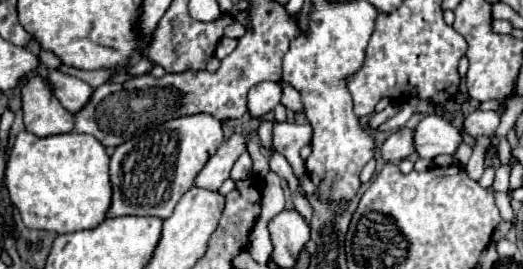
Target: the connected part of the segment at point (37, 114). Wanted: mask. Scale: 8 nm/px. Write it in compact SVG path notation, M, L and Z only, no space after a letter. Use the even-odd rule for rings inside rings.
M30 77L22 85L22 111L28 133L36 137L74 131L72 113L60 107L60 101L50 93L44 77Z

